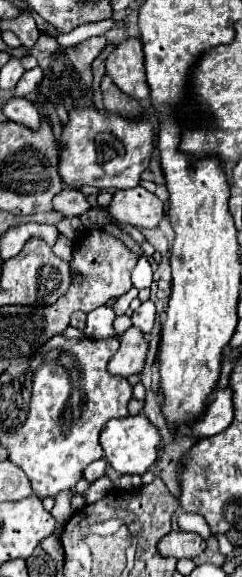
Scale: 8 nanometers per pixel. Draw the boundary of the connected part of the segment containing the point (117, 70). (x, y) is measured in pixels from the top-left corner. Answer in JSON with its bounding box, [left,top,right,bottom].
[106,38,150,100]

